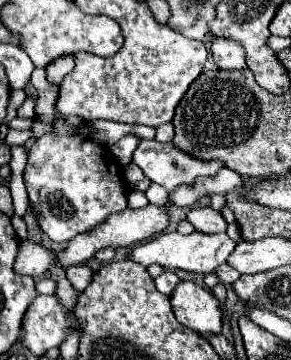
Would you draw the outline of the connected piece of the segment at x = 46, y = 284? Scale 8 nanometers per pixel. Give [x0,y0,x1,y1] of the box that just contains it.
[36,278,56,294]

